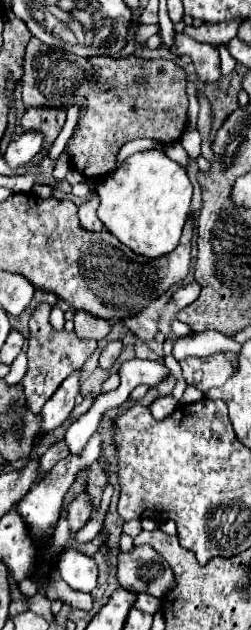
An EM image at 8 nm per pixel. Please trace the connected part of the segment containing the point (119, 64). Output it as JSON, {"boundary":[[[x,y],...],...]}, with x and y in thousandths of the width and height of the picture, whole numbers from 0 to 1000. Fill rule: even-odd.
{"boundary":[[[127,59],[104,84],[96,84],[96,119],[88,119],[88,157],[104,170],[159,170],[175,167],[263,167],[279,170],[295,163],[327,167],[335,157],[351,157],[351,176],[327,189],[327,195],[303,198],[295,217],[279,224],[279,256],[287,265],[311,268],[343,281],[414,284],[446,268],[462,256],[470,237],[550,217],[622,221],[645,227],[693,227],[717,221],[717,214],[741,205],[741,176],[749,176],[749,148],[741,148],[741,116],[725,106],[709,106],[685,97],[661,94],[558,94],[558,90],[510,90],[510,94],[446,94],[446,90],[367,90],[335,94],[295,84],[271,84],[255,78],[207,78],[199,71],[167,71],[159,62]],[[574,122],[582,135],[550,135],[542,125]]]}

